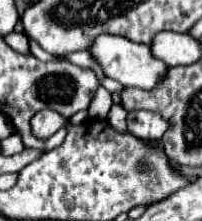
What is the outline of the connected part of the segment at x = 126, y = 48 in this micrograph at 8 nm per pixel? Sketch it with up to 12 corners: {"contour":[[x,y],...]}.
{"contour":[[97,36],[87,50],[105,76],[155,88],[167,72],[147,44]]}

